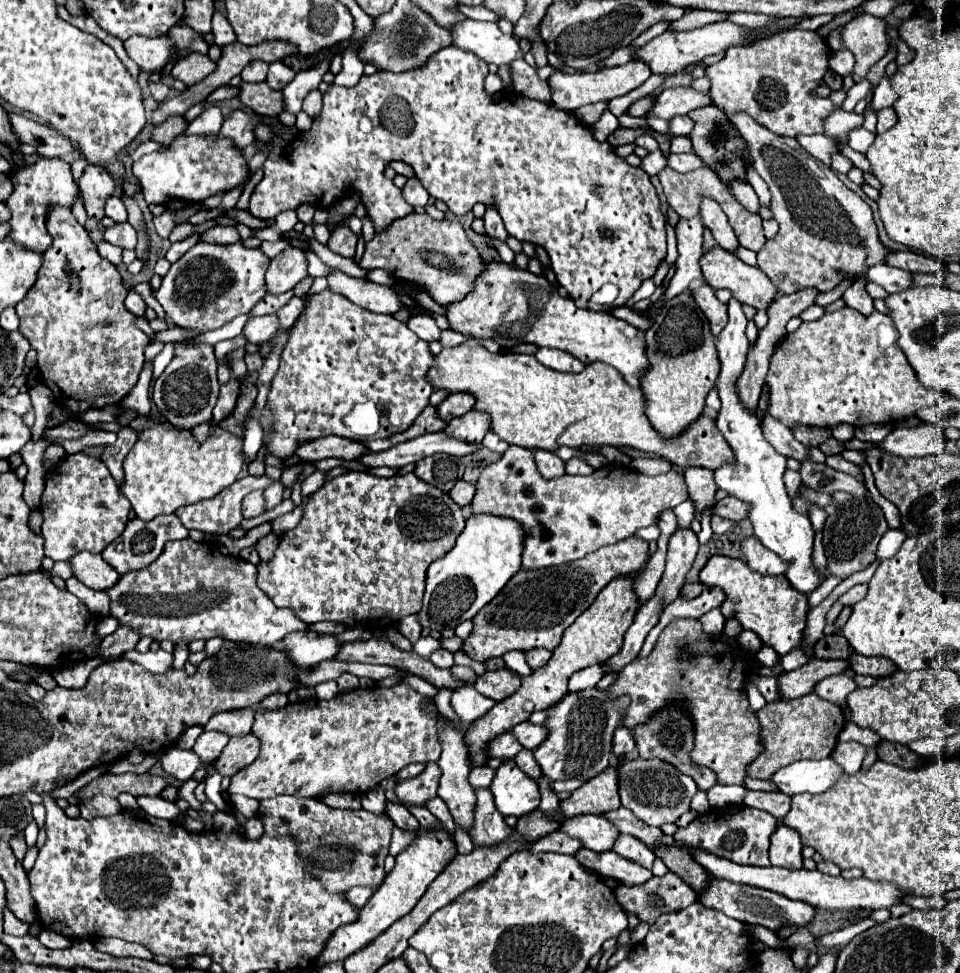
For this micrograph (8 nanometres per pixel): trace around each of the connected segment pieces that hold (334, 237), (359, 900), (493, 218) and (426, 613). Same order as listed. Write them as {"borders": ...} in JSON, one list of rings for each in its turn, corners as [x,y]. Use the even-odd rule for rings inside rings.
{"borders":[[[[337,227],[331,233],[329,249],[341,257],[353,257],[357,249],[357,237],[351,233],[349,227]]],[[[353,887],[351,891],[347,891],[347,899],[355,905],[355,907],[363,907],[367,903],[367,899],[373,895],[375,887]]],[[[487,207],[487,213],[485,213],[485,229],[487,229],[487,235],[491,239],[507,241],[507,237],[509,237],[507,229],[503,227],[503,221],[501,221],[499,213],[493,207]]],[[[485,513],[467,517],[465,529],[457,537],[455,547],[443,559],[431,563],[427,571],[423,607],[417,613],[419,623],[425,629],[441,631],[455,629],[461,621],[473,619],[477,611],[485,607],[521,569],[523,539],[523,525],[515,519]]]]}

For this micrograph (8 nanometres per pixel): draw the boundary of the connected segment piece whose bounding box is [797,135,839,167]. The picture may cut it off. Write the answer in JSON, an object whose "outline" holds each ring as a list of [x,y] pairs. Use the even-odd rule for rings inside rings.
{"outline":[[[799,135],[797,141],[805,151],[809,151],[809,155],[815,155],[815,159],[827,167],[831,167],[831,155],[839,151],[837,141],[827,135]]]}

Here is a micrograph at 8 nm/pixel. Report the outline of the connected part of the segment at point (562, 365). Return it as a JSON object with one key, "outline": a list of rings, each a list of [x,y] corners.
{"outline":[[[539,349],[535,353],[537,361],[543,363],[549,369],[561,371],[561,373],[581,373],[585,369],[583,363],[579,363],[579,359],[575,359],[573,355],[567,355],[565,351],[551,351],[551,349]]]}

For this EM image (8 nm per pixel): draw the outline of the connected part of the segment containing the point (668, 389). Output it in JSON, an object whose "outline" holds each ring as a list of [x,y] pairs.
{"outline":[[[683,291],[661,307],[651,329],[645,333],[645,339],[649,371],[641,379],[641,389],[647,401],[647,417],[663,437],[673,437],[685,431],[685,427],[703,413],[705,397],[715,387],[715,379],[719,377],[715,337],[691,291]]]}

